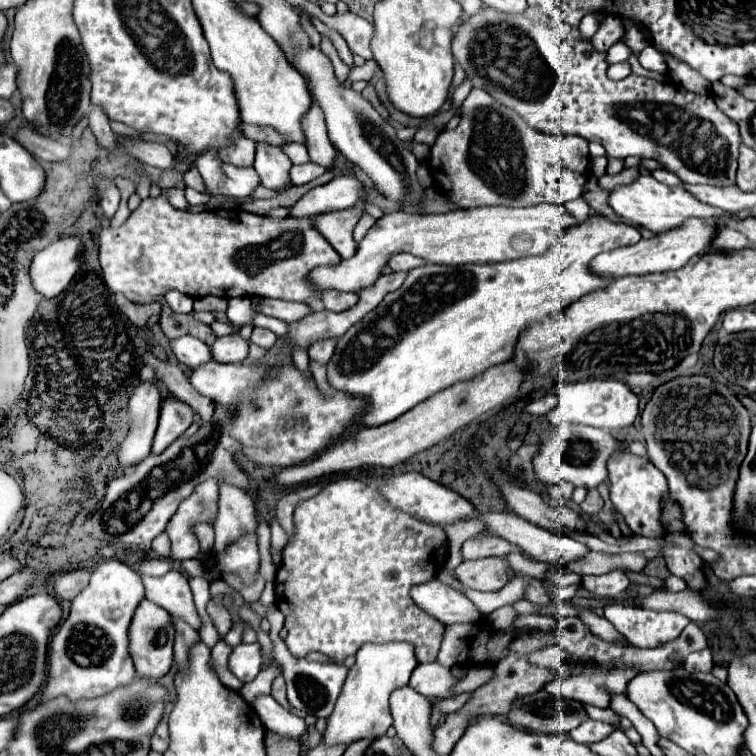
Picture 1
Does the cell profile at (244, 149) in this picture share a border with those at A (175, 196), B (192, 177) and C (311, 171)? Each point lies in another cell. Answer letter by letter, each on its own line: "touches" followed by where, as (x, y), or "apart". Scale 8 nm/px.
A: apart
B: apart
C: apart

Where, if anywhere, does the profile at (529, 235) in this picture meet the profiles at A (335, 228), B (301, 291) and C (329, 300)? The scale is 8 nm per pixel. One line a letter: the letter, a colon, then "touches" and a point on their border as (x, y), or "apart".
A: touches (354, 255)
B: touches (318, 267)
C: touches (339, 289)

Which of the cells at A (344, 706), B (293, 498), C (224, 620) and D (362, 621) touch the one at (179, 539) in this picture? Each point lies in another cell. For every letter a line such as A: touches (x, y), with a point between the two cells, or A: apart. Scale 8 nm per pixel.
A: apart
B: apart
C: apart
D: apart

